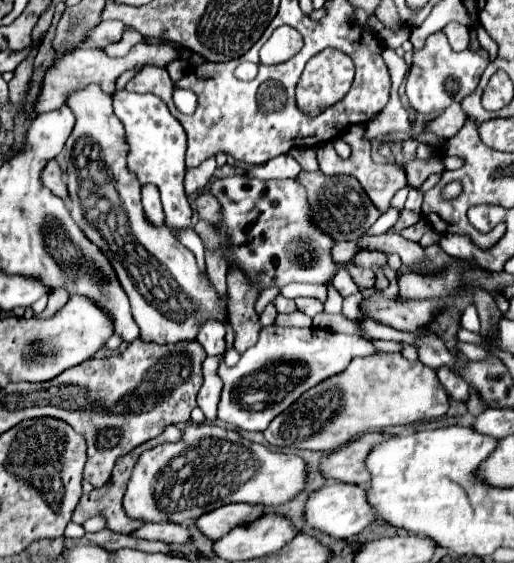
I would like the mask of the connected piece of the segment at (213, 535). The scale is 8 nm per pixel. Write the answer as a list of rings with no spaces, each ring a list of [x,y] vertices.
[[[225,504],[209,514],[203,514],[197,520],[197,528],[211,540],[219,540],[225,534],[229,534],[233,526],[253,522],[263,512],[265,512],[265,506],[257,506],[257,504]]]

